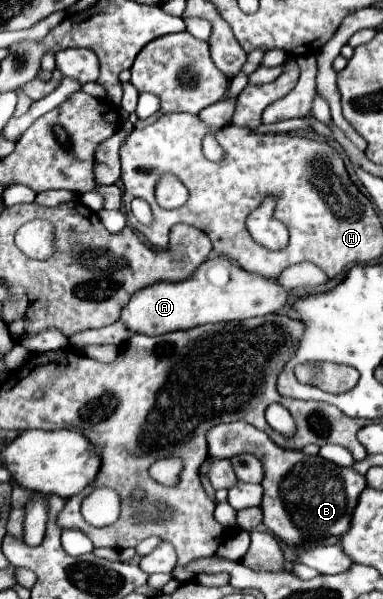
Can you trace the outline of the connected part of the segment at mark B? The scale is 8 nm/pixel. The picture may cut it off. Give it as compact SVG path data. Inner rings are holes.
M229 422L213 426L207 432L207 450L213 458L231 458L249 452L261 458L265 466L263 484L263 524L287 544L317 540L349 530L349 518L359 494L365 490L365 476L353 468L341 468L321 456L305 456L303 450L277 446L265 432L247 422Z

